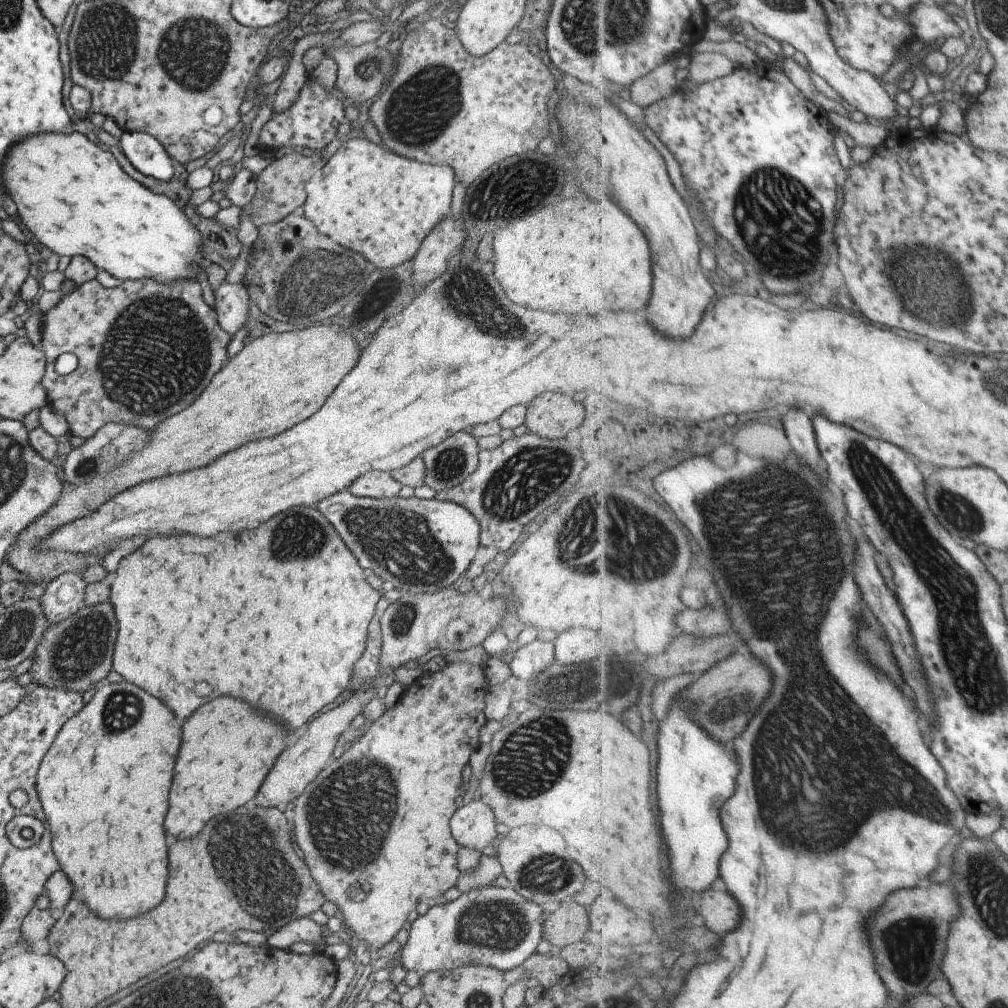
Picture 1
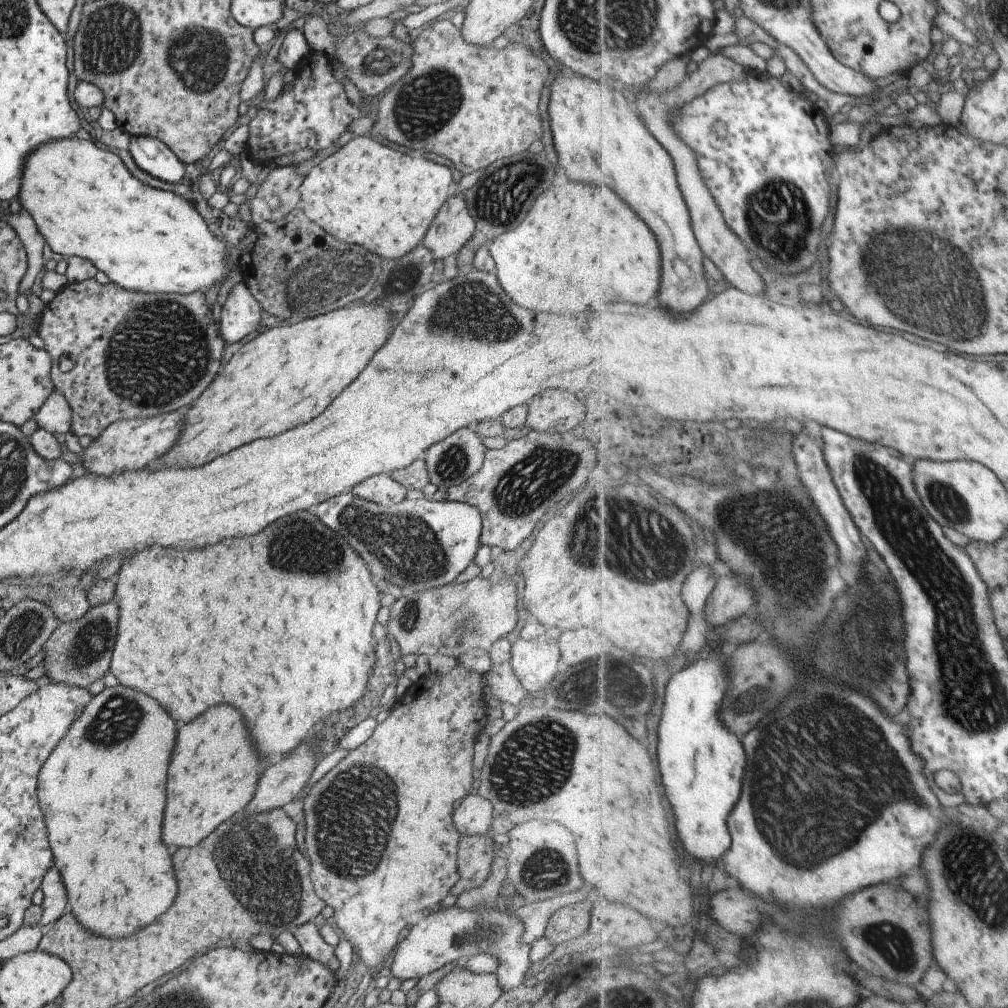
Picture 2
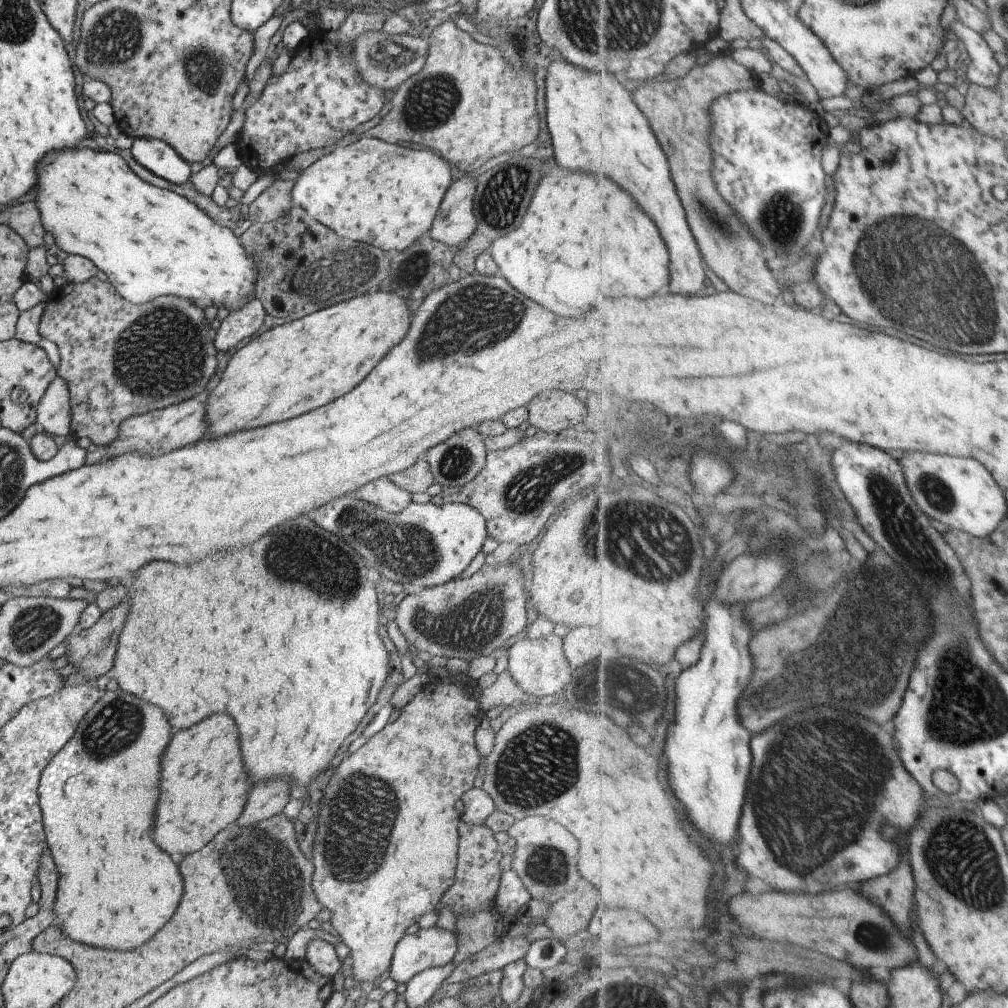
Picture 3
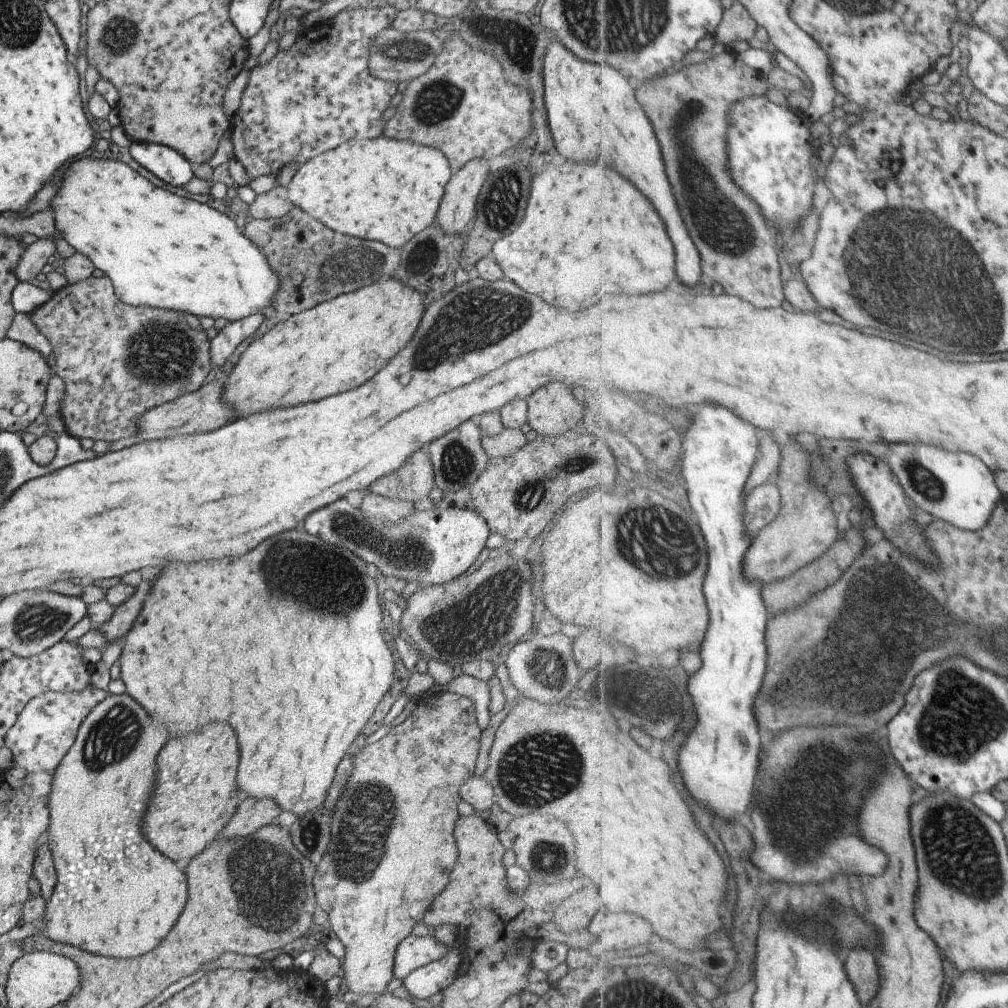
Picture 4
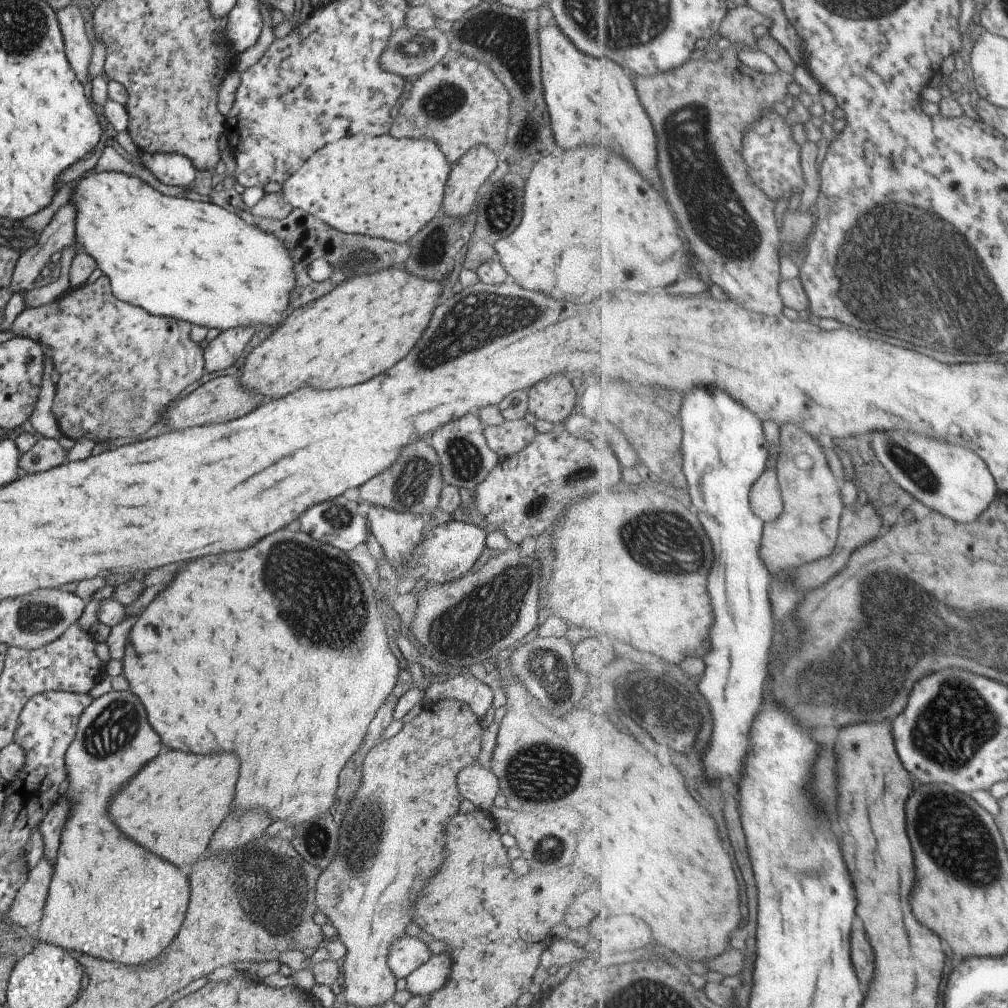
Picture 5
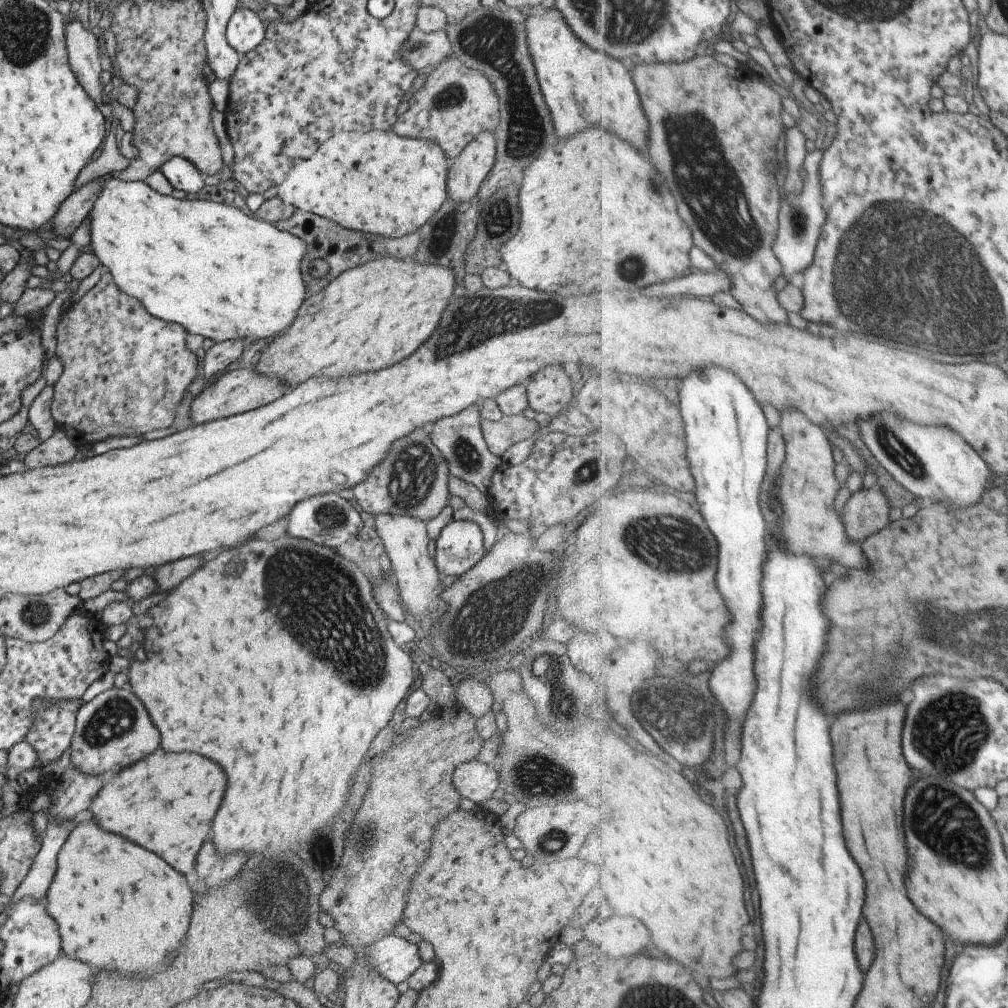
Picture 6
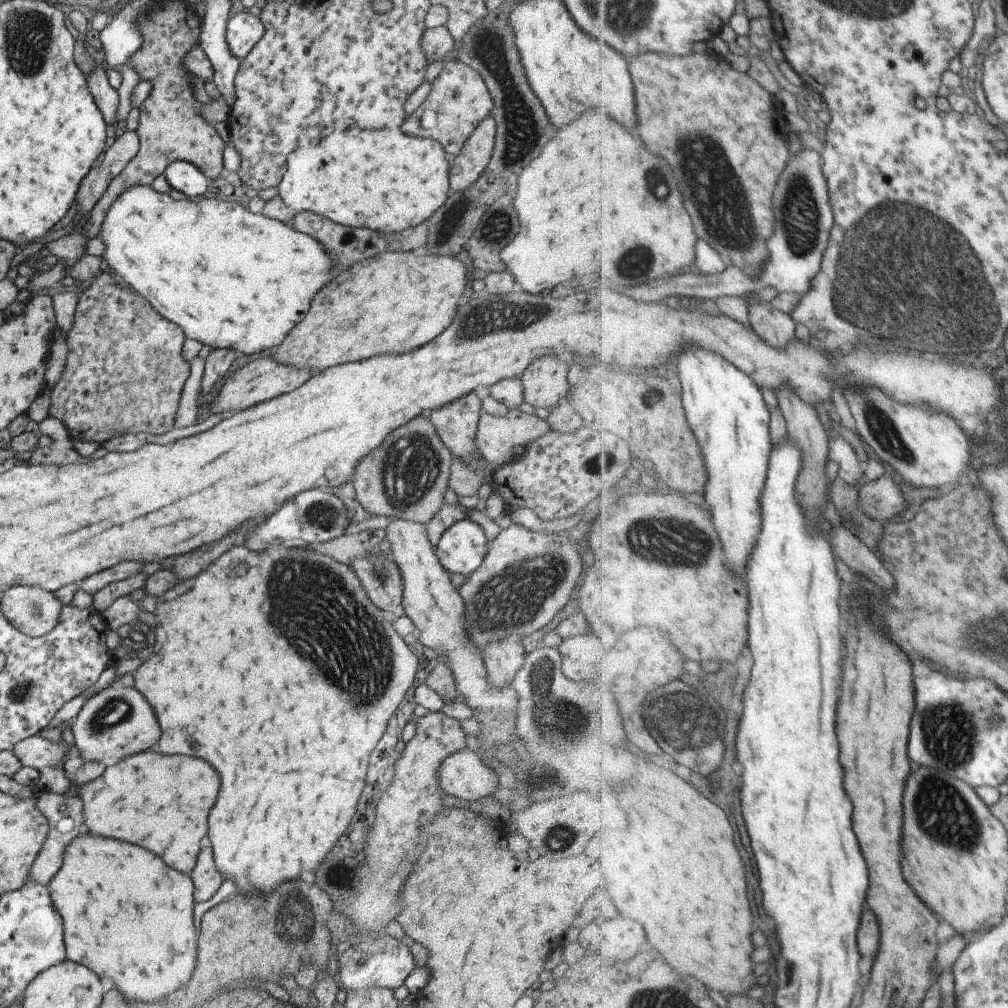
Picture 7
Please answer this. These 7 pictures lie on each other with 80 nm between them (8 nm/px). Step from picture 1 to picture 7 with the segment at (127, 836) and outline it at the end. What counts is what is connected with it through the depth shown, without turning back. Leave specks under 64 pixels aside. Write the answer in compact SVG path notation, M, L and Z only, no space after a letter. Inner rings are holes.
M117 681L88 698L71 721L70 728L74 740L73 753L85 762L102 762L105 767L113 766L117 761L140 753L141 750L152 750L159 738L159 726L150 704L133 687L123 687ZM85 831L65 846L60 869L57 870L55 876L46 886L53 908L59 913L62 920L64 955L67 959L91 968L97 976L107 976L131 1000L151 1002L151 1000L157 1000L157 998L169 994L171 990L175 990L183 982L187 982L187 978L193 970L193 964L195 964L195 960L193 960L195 958L195 930L193 930L193 900L191 900L193 886L191 886L191 880L185 874L171 870L157 856L149 854L147 850L141 850L139 846L119 842L119 840L113 840L113 838L97 838L97 836L91 836Z

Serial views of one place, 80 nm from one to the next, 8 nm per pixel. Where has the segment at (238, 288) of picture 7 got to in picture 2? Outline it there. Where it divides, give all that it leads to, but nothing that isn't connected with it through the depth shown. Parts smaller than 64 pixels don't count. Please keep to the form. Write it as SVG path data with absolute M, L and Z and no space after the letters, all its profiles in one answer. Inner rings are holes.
M67 137L55 139L53 142L45 142L41 146L37 146L31 154L29 154L29 164L27 158L23 162L21 168L21 188L17 194L17 200L21 204L21 208L31 216L33 224L35 224L39 234L45 242L47 251L56 252L59 256L70 257L78 256L89 260L96 270L101 270L107 276L111 283L121 288L135 291L136 293L192 293L193 291L206 292L206 290L215 284L215 282L223 282L224 278L237 266L227 268L225 255L229 251L223 241L218 239L206 225L206 222L200 217L200 214L184 199L179 198L171 191L162 191L151 188L142 182L139 182L132 174L127 172L121 160L116 154L109 150L101 150L94 143L77 137Z

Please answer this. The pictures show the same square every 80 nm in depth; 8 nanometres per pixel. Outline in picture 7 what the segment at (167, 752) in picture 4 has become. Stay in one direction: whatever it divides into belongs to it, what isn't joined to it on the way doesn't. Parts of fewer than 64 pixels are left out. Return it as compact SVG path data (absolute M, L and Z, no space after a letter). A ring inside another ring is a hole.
M159 752L135 753L113 766L104 767L104 773L91 782L77 786L76 792L85 814L86 832L143 846L159 856L169 868L179 872L189 874L193 870L193 858L199 852L199 840L207 832L207 814L219 790L219 776L205 760L191 756L163 756Z

